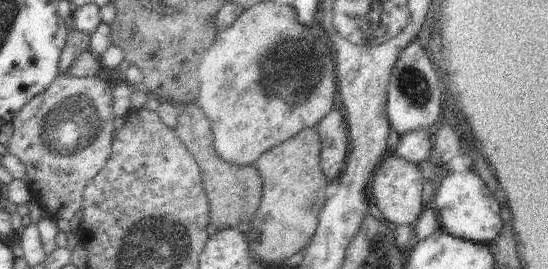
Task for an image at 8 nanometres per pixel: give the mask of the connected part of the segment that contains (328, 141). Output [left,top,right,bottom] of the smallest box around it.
[318,108,350,181]

